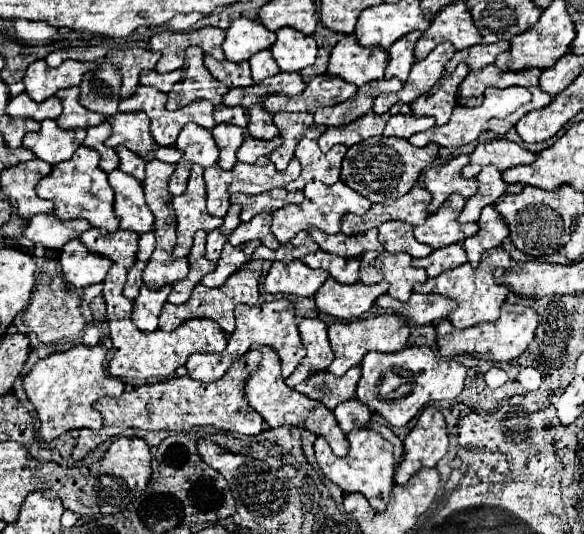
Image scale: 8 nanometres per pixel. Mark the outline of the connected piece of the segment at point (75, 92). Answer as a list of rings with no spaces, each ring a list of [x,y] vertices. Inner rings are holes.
[[[69,87],[69,89],[61,89],[57,91],[57,97],[63,103],[63,113],[59,115],[57,123],[63,129],[77,129],[77,127],[93,127],[93,125],[101,125],[105,121],[105,115],[101,113],[93,113],[89,109],[85,109],[79,103],[79,87]]]

